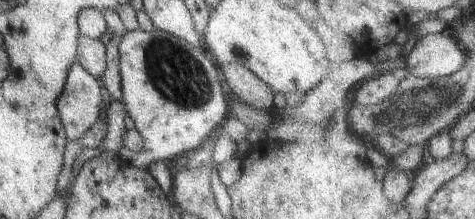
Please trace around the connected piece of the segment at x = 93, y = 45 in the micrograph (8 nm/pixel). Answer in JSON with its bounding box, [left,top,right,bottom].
[75,35,106,79]

